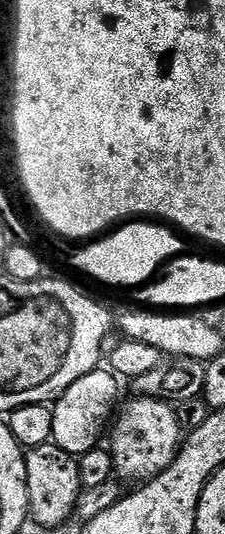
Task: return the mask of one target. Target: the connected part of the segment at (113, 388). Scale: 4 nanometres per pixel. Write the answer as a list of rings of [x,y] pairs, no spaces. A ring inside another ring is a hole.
[[[105,367],[94,369],[89,375],[83,375],[81,379],[75,380],[73,386],[67,388],[59,400],[54,402],[52,442],[63,451],[78,457],[98,448],[99,439],[102,433],[104,436],[116,408],[119,385],[120,380]]]

